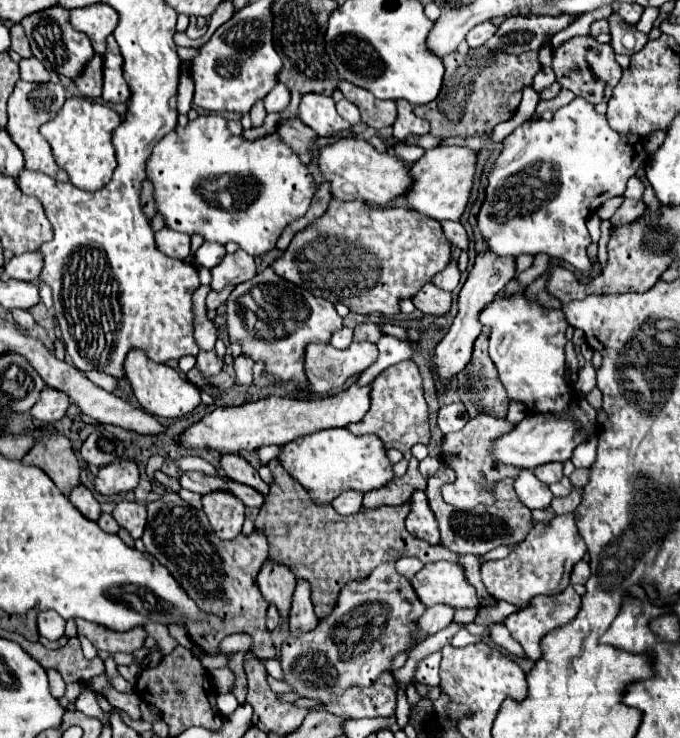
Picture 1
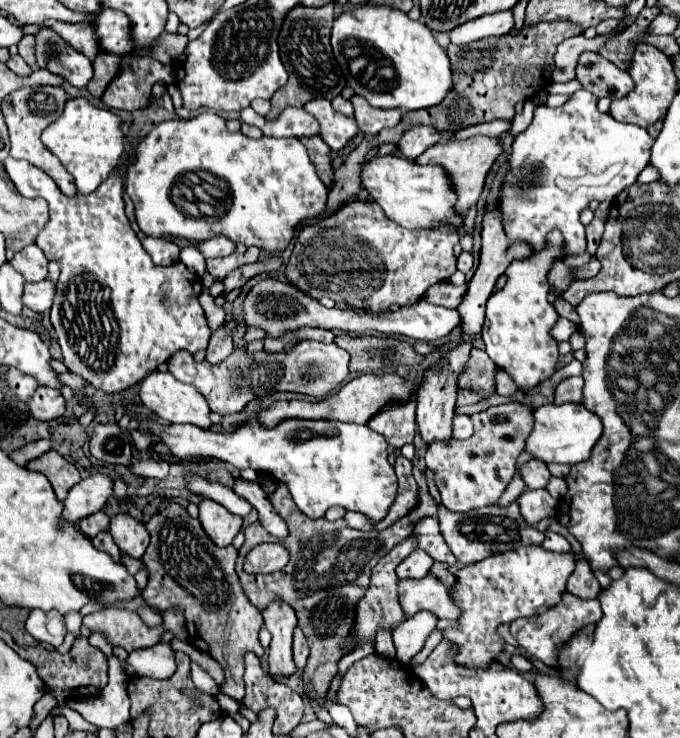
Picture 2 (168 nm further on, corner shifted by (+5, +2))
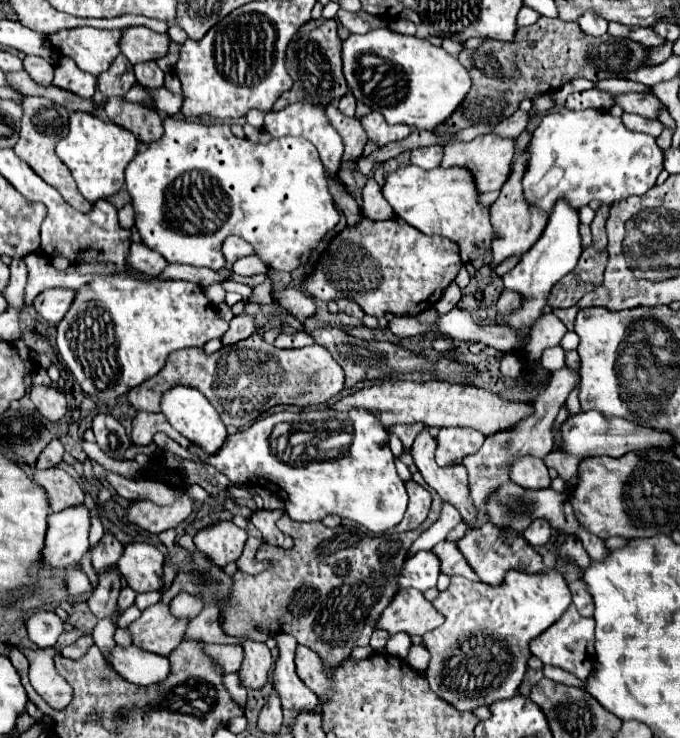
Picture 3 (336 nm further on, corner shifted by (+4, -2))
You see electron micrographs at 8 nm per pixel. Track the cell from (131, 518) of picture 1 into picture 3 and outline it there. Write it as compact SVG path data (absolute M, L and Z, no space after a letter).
M127 544L119 560L119 572L127 576L129 588L135 592L151 592L163 588L163 562L165 556L151 544Z

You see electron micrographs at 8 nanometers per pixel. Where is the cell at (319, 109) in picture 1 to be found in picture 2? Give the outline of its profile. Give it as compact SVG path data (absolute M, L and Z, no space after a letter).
M324 98L310 100L308 104L304 104L304 110L318 120L320 136L332 150L344 148L346 142L358 134L356 120L336 112L330 100L324 100Z

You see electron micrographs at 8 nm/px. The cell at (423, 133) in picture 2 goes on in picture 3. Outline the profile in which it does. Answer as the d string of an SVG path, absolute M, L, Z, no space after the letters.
M427 146L427 148L417 148L411 152L411 164L423 168L423 170L431 170L431 168L439 168L441 166L441 156L443 156L443 148L441 146Z

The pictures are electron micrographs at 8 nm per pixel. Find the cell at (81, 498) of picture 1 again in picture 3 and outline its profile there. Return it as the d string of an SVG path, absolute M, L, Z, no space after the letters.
M105 534L103 540L89 550L91 552L91 562L93 562L93 568L99 572L99 574L105 574L107 570L111 568L117 568L117 562L121 558L121 552L123 552L123 546L121 542L111 536L111 534Z

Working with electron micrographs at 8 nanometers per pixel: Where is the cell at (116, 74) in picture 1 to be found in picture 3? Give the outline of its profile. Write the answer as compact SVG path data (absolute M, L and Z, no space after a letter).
M109 98L103 108L111 122L121 128L127 128L139 138L139 142L147 146L163 136L163 122L159 114L149 106L131 104L123 98Z

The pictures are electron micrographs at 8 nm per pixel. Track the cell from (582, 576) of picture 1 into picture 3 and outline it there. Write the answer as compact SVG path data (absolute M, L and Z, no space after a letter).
M577 580L577 582L571 582L569 584L569 590L573 594L573 604L577 606L577 612L585 618L591 618L593 616L593 598L591 594L587 592L587 586L583 580Z

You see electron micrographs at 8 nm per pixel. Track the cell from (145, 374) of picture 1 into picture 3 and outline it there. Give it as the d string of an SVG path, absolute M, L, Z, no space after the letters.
M175 386L169 392L163 394L161 400L161 412L167 416L167 420L171 422L171 426L181 432L185 438L189 438L193 444L197 444L205 454L217 454L217 450L225 444L227 440L227 428L221 422L219 414L211 408L211 404L207 402L207 398L189 386Z

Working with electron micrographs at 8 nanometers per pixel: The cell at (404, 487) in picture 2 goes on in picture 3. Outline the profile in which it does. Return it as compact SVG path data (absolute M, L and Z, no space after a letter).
M413 480L407 482L407 494L409 496L408 508L405 512L405 518L397 526L399 532L419 528L423 524L423 520L427 518L429 506L431 506L431 494L425 488L421 488L419 484L415 484Z

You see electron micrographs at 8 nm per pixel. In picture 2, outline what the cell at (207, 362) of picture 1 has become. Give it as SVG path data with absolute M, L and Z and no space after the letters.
M218 328L212 338L210 344L206 348L206 362L210 364L220 364L220 360L228 358L228 354L232 352L232 334L226 332L224 328Z

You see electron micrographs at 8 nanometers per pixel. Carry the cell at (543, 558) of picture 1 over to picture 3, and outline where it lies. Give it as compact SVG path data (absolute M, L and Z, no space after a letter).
M511 570L505 576L503 586L489 586L485 582L471 582L461 576L451 576L449 588L441 592L431 604L445 616L445 622L437 630L423 636L423 646L431 654L425 678L429 688L441 700L457 710L471 712L479 706L489 706L497 700L505 700L517 694L527 670L527 660L531 658L529 642L561 618L561 614L571 604L571 592L565 578L555 570L535 576Z

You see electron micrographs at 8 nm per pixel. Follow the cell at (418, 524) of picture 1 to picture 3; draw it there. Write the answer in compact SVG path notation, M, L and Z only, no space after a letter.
M439 542L433 552L439 556L441 560L441 570L447 574L447 576L463 576L463 578L469 578L469 580L475 580L475 582L481 582L481 578L473 572L473 568L469 568L465 556L461 556L457 544L453 542Z

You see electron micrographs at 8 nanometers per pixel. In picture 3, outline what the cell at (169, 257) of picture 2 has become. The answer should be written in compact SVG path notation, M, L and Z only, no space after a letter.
M133 242L129 246L127 264L129 264L131 270L143 272L147 276L159 276L165 270L165 266L167 266L167 262L165 262L165 258L161 254L153 252L145 244L137 244L137 242Z

